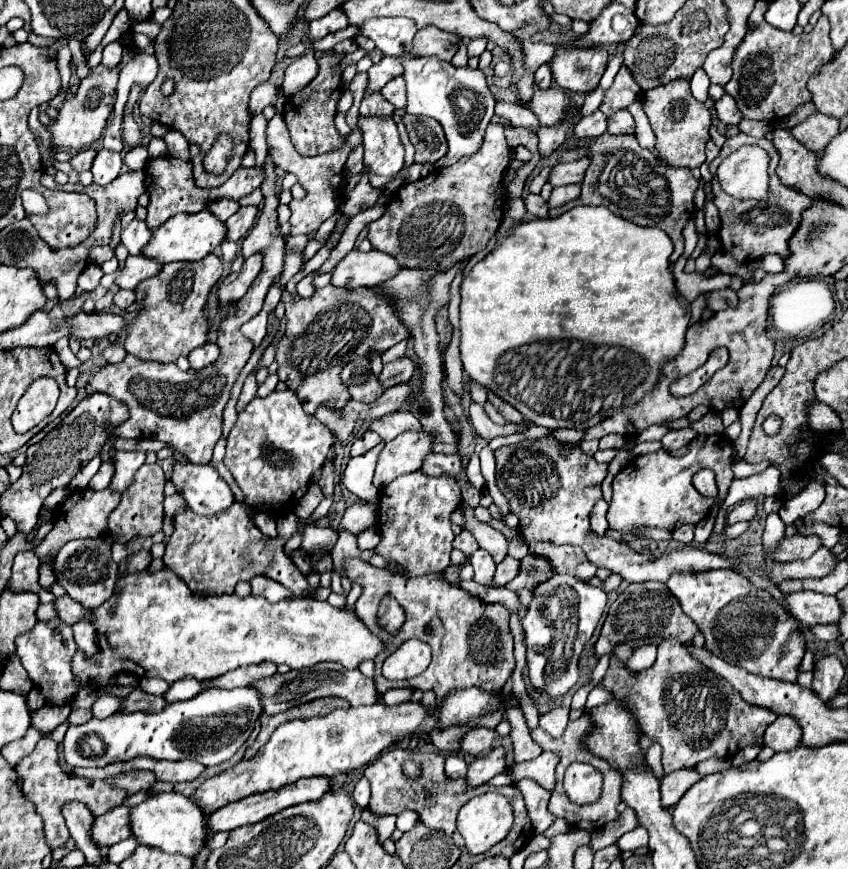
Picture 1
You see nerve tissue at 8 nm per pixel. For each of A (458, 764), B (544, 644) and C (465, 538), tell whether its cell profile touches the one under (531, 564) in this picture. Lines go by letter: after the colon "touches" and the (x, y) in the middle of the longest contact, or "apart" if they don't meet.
A: apart
B: touches (543, 582)
C: apart

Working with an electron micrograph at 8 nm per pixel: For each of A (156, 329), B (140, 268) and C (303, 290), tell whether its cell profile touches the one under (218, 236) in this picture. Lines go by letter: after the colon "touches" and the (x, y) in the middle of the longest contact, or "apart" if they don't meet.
A: touches (189, 260)
B: touches (153, 258)
C: apart

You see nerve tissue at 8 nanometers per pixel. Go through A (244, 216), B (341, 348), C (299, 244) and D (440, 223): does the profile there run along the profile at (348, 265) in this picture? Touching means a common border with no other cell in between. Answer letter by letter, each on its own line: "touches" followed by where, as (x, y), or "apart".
A: apart
B: touches (353, 288)
C: apart
D: touches (390, 254)

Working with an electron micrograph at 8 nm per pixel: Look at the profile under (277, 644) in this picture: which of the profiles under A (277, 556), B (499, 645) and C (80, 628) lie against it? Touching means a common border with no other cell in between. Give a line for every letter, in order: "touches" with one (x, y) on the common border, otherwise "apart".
A: touches (193, 589)
B: touches (371, 631)
C: touches (96, 644)

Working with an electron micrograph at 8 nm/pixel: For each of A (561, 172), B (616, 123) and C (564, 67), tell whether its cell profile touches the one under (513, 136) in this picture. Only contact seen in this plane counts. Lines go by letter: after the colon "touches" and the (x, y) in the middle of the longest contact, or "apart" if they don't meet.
A: apart
B: apart
C: apart

